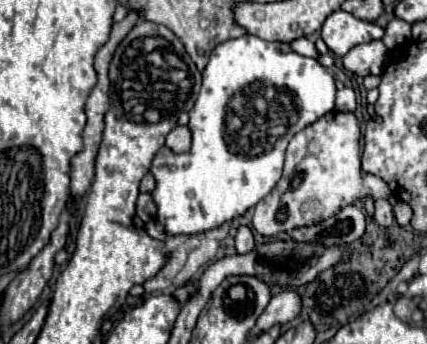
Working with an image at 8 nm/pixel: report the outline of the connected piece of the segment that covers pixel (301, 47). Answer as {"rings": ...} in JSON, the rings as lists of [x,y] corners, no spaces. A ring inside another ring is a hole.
{"rings":[[[298,38],[290,46],[292,46],[294,52],[298,52],[302,56],[310,56],[310,58],[318,58],[320,56],[318,50],[316,50],[316,46],[314,46],[314,42],[310,42],[308,38]]]}

